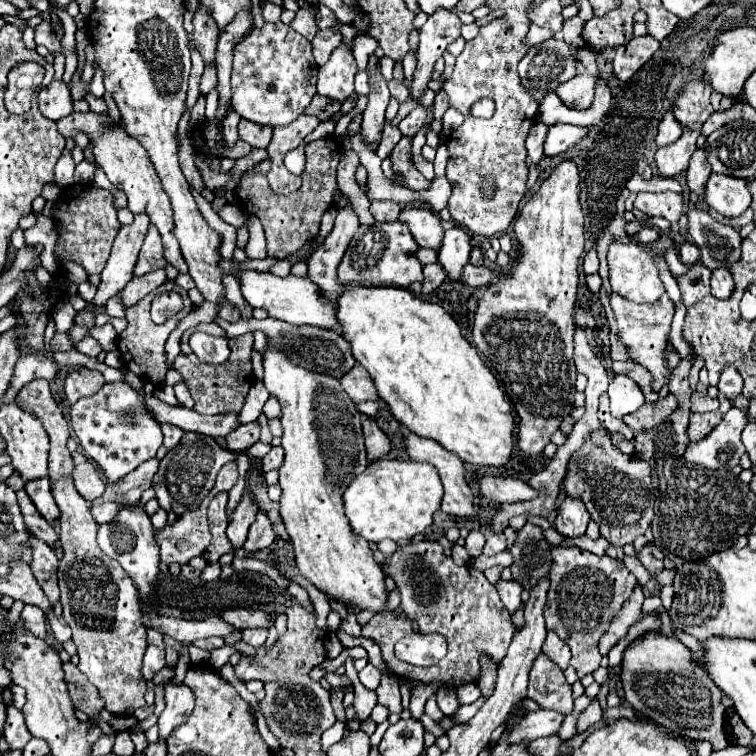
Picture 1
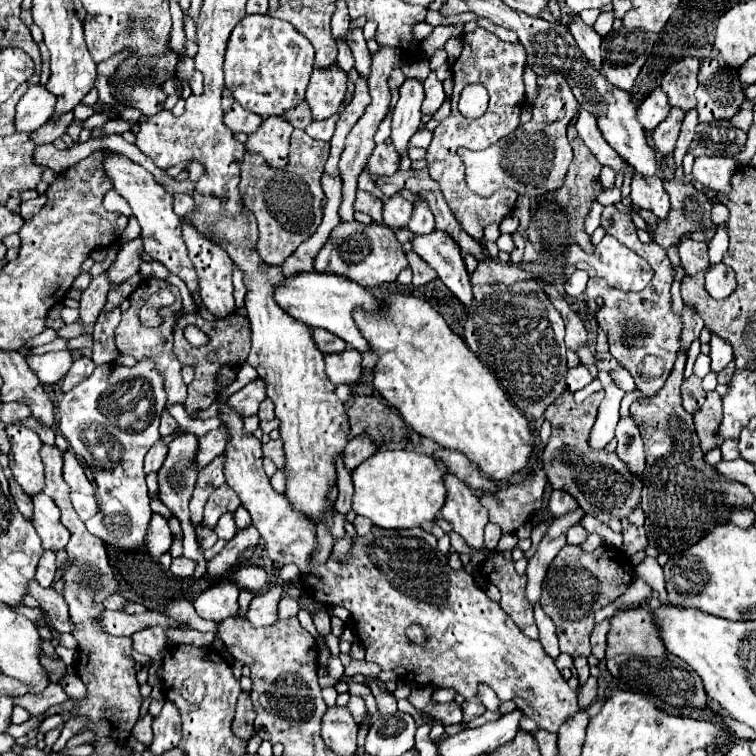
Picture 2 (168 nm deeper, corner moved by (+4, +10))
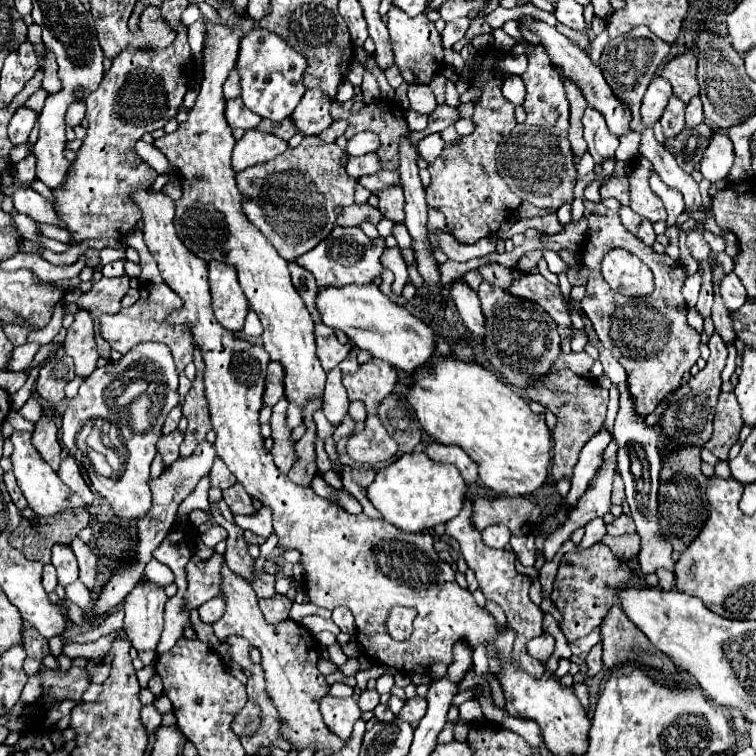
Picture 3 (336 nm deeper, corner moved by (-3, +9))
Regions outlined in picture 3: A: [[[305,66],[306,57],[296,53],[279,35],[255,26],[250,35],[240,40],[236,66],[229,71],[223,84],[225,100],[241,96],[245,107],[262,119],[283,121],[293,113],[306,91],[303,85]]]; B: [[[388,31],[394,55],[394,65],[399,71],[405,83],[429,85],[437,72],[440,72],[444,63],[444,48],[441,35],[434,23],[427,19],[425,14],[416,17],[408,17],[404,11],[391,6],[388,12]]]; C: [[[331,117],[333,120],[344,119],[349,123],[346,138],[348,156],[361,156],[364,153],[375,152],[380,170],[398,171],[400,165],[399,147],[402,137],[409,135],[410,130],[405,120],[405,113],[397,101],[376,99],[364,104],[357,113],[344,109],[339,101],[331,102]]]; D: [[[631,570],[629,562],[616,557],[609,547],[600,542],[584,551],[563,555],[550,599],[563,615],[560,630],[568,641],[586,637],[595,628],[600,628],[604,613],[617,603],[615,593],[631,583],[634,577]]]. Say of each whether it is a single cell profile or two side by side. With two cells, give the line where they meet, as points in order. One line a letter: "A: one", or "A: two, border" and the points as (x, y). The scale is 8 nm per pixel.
A: two, border (236, 66), (240, 78), (240, 95)
B: one
C: two, border (348, 138), (357, 132), (371, 131), (378, 137), (376, 151)
D: one

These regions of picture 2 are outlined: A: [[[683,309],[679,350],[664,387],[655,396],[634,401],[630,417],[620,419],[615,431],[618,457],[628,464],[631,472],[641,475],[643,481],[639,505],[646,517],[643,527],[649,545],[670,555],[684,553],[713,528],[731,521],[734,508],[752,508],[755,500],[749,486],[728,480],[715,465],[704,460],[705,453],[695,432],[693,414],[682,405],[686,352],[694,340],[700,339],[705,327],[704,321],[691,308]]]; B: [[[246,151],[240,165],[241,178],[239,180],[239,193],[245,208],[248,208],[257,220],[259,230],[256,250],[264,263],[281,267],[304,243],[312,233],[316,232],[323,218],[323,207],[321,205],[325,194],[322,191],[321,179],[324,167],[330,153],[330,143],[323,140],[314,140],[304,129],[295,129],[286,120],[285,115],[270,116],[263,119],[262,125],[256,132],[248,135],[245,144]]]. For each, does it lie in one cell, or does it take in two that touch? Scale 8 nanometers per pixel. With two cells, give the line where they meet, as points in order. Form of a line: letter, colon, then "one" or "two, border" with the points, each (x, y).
A: two, border (630, 416), (637, 426), (644, 448), (644, 469), (641, 475)
B: two, border (295, 129), (290, 135), (287, 163), (282, 168), (272, 168), (259, 153), (247, 151)

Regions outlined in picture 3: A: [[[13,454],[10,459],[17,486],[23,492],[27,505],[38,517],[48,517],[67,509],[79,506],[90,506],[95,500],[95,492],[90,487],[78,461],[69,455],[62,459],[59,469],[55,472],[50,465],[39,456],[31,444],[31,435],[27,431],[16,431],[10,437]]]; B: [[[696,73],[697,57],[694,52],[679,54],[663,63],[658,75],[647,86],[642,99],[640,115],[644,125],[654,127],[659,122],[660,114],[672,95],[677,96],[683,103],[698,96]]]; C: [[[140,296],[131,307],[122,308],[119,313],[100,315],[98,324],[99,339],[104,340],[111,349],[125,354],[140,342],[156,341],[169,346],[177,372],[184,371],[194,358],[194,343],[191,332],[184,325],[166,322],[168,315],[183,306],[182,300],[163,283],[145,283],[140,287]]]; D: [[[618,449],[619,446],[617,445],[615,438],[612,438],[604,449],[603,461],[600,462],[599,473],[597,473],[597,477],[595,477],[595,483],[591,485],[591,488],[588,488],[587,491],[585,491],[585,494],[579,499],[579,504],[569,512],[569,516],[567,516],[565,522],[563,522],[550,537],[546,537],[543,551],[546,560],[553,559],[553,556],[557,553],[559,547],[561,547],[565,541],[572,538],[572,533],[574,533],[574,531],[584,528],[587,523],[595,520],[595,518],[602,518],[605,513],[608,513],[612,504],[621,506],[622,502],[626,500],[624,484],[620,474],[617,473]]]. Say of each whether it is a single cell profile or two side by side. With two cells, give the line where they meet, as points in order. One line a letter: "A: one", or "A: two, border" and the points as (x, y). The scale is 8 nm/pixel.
A: two, border (56, 472), (58, 478), (85, 504)
B: two, border (658, 74), (668, 82), (673, 94)
C: one
D: two, border (617, 473), (613, 477), (613, 491), (610, 497), (612, 503)

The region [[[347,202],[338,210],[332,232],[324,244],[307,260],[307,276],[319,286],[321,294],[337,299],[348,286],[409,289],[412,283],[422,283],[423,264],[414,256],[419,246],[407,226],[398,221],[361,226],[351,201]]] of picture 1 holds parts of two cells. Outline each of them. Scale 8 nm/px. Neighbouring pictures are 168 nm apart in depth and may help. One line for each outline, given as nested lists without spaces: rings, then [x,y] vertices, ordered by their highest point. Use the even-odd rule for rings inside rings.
[[[351,201],[347,202],[344,208],[338,210],[332,232],[326,237],[324,244],[307,260],[308,278],[319,286],[324,297],[331,299],[339,298],[345,291],[345,286],[338,282],[337,269],[352,236],[361,225]]]
[[[375,222],[372,226],[360,225],[340,261],[337,269],[338,282],[345,287],[409,289],[412,283],[422,283],[424,280],[423,264],[414,256],[418,248],[415,238],[412,238],[407,226],[401,222]]]

